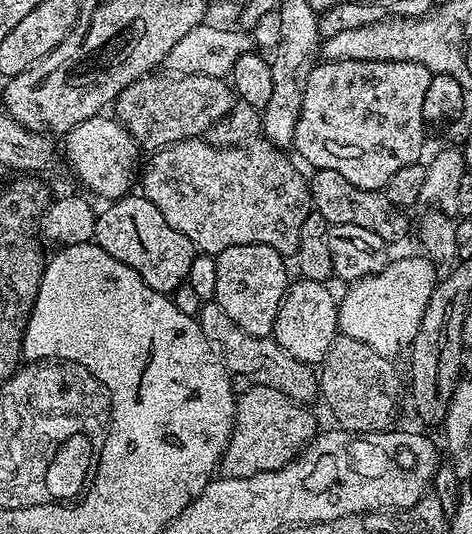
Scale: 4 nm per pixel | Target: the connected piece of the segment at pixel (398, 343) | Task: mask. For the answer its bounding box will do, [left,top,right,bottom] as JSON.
[337,255,438,357]

